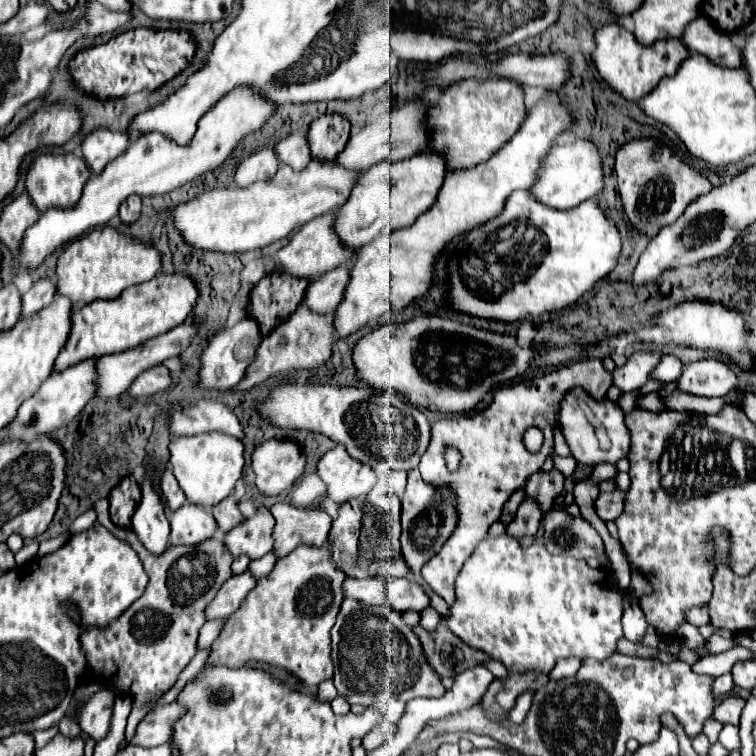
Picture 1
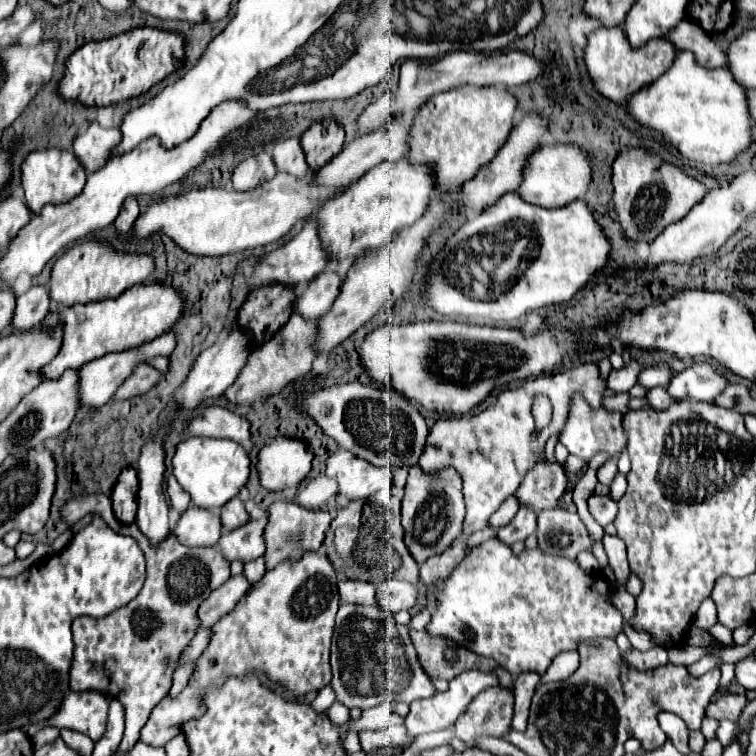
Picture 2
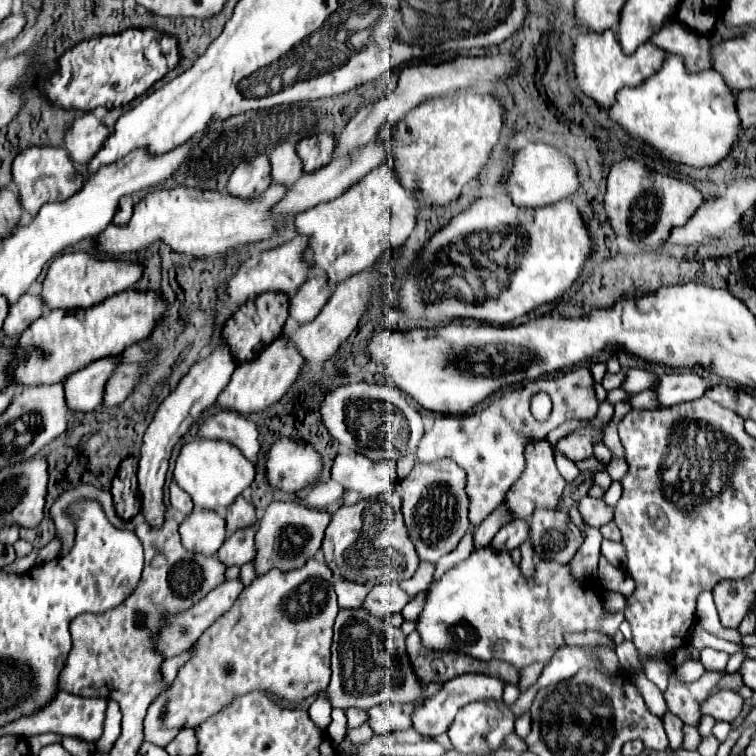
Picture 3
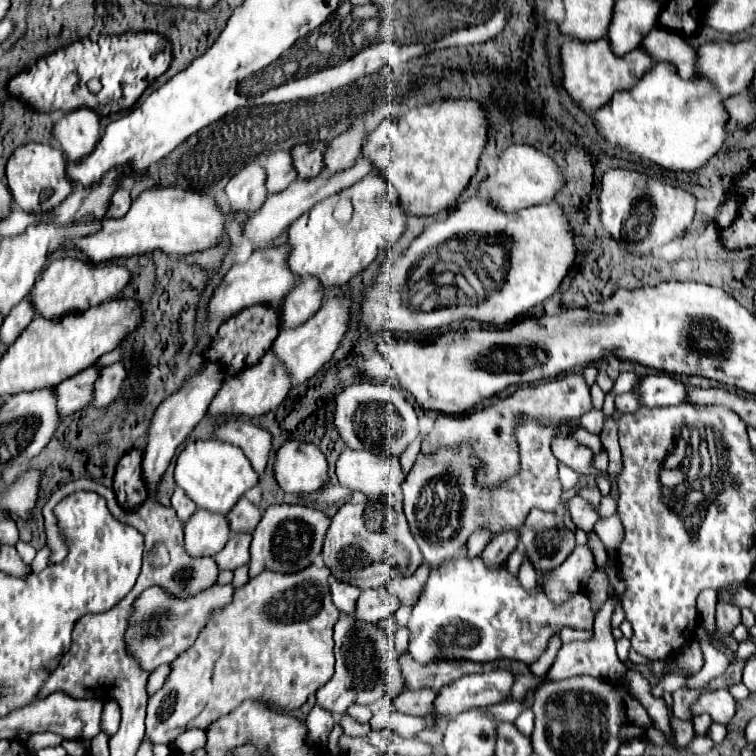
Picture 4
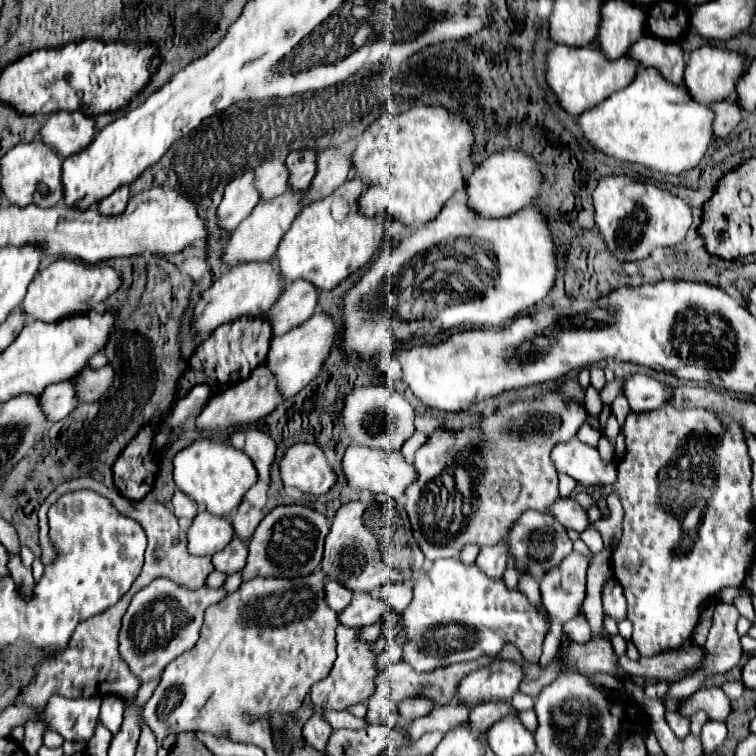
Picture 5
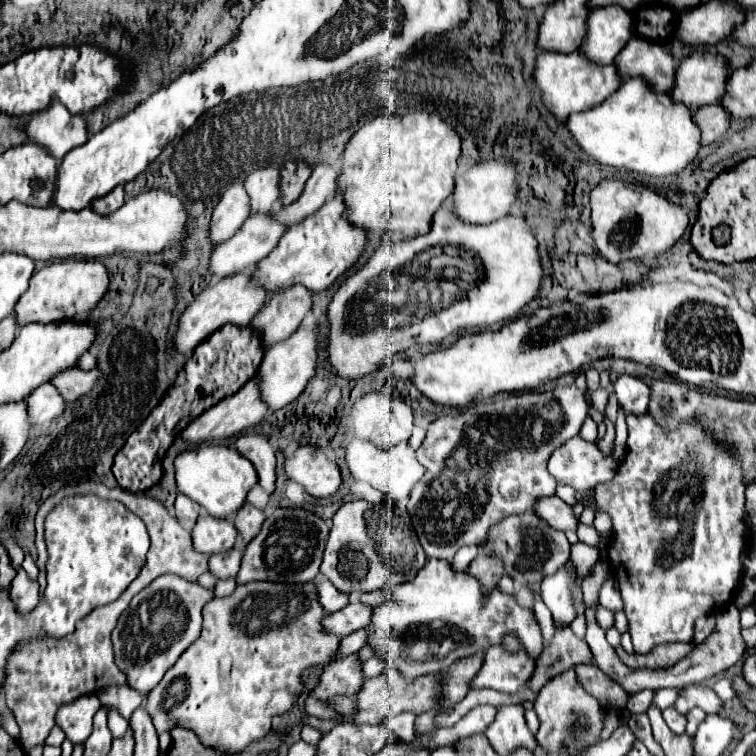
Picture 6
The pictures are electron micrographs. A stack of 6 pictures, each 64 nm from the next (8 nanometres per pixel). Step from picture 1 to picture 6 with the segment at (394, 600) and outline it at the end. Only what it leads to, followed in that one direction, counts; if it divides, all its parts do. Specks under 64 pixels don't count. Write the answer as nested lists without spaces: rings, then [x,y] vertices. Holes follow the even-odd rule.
[[[352,600],[346,608],[326,614],[322,620],[322,626],[326,628],[326,634],[336,634],[340,638],[352,634],[354,630],[360,630],[364,626],[370,624],[370,616],[372,616],[372,608],[364,606],[356,600]]]

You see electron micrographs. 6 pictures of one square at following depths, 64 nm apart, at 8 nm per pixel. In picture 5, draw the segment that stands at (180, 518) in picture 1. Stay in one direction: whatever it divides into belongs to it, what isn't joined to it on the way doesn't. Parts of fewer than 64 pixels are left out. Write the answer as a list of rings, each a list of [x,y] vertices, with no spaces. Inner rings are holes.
[[[202,510],[188,530],[188,550],[194,556],[212,556],[224,550],[232,538],[234,528],[226,518]]]

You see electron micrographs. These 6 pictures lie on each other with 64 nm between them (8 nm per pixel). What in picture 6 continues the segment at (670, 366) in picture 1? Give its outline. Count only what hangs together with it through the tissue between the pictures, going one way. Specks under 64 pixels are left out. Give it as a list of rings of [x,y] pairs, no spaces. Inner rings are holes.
[[[598,388],[596,392],[588,392],[588,402],[592,404],[592,408],[594,408],[596,412],[602,412],[602,414],[604,414],[606,400],[608,400],[608,390]]]

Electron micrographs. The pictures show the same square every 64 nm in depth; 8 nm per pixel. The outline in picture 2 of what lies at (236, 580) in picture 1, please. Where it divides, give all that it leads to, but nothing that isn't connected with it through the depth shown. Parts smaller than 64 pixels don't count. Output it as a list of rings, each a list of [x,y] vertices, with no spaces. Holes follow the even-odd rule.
[[[242,574],[228,578],[220,588],[216,588],[216,592],[208,596],[208,600],[204,600],[204,604],[200,604],[198,608],[200,628],[210,628],[212,624],[216,624],[216,620],[220,620],[238,604],[240,596],[244,596],[248,588],[250,584]]]

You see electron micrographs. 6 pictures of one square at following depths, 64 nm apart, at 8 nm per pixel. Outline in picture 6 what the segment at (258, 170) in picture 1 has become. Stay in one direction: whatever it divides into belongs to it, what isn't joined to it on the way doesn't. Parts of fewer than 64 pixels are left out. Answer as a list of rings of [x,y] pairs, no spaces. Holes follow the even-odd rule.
[[[242,182],[230,186],[222,200],[216,204],[216,210],[210,218],[208,238],[212,244],[222,244],[224,240],[232,238],[248,218],[248,196],[244,192]]]

